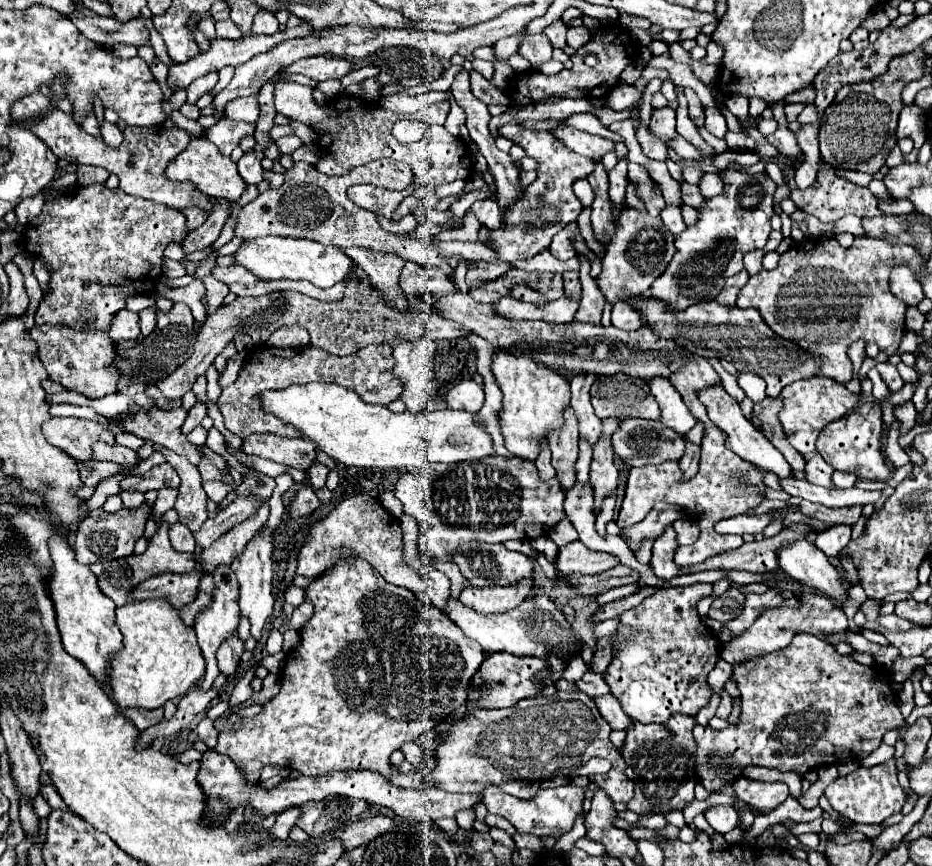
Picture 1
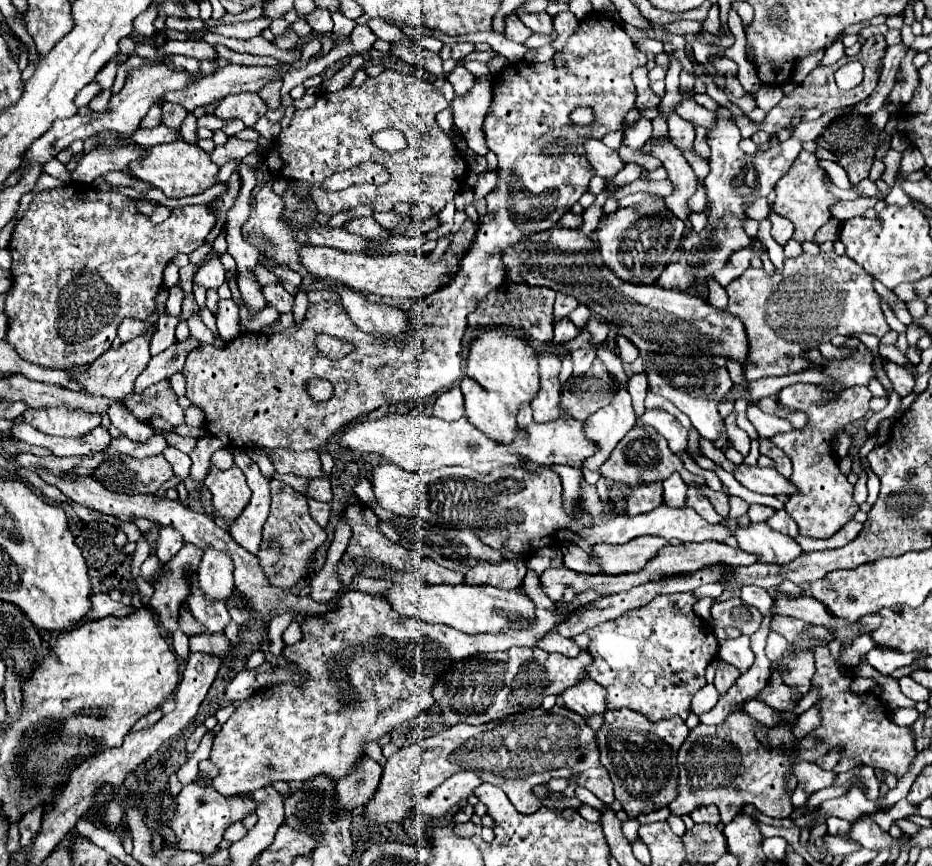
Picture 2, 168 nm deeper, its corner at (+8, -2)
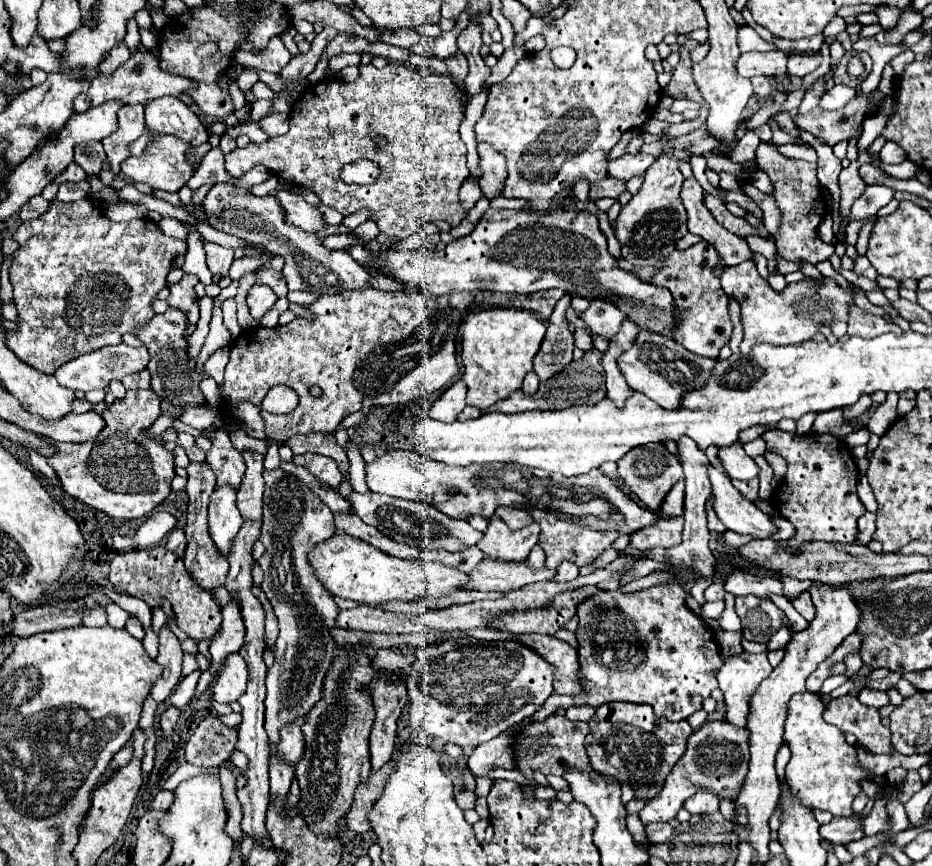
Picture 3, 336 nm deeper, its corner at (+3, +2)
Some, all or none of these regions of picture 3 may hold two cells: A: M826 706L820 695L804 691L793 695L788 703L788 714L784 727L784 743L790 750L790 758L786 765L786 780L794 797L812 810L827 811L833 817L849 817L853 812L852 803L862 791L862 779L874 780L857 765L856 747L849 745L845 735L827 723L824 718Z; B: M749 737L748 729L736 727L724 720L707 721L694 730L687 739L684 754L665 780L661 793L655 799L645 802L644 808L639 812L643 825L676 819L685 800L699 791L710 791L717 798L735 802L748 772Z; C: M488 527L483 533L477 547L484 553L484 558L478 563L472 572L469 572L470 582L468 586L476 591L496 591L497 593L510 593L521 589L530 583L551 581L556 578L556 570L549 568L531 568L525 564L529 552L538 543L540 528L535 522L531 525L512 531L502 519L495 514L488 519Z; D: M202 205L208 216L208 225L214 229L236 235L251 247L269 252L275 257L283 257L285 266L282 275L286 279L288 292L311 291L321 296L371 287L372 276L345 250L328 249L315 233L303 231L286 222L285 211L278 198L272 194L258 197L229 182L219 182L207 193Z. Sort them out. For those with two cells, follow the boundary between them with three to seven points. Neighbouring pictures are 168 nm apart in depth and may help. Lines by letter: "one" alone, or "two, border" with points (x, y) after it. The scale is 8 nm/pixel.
A: one
B: one
C: two, border (485, 557), (505, 561), (524, 564)
D: one

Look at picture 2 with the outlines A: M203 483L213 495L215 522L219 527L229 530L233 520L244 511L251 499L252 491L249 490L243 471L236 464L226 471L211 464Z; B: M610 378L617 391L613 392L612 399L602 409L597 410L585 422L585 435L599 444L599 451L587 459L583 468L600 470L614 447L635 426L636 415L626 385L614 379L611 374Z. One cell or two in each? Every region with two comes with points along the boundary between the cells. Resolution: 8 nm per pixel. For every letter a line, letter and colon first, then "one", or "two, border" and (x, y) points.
A: one
B: one

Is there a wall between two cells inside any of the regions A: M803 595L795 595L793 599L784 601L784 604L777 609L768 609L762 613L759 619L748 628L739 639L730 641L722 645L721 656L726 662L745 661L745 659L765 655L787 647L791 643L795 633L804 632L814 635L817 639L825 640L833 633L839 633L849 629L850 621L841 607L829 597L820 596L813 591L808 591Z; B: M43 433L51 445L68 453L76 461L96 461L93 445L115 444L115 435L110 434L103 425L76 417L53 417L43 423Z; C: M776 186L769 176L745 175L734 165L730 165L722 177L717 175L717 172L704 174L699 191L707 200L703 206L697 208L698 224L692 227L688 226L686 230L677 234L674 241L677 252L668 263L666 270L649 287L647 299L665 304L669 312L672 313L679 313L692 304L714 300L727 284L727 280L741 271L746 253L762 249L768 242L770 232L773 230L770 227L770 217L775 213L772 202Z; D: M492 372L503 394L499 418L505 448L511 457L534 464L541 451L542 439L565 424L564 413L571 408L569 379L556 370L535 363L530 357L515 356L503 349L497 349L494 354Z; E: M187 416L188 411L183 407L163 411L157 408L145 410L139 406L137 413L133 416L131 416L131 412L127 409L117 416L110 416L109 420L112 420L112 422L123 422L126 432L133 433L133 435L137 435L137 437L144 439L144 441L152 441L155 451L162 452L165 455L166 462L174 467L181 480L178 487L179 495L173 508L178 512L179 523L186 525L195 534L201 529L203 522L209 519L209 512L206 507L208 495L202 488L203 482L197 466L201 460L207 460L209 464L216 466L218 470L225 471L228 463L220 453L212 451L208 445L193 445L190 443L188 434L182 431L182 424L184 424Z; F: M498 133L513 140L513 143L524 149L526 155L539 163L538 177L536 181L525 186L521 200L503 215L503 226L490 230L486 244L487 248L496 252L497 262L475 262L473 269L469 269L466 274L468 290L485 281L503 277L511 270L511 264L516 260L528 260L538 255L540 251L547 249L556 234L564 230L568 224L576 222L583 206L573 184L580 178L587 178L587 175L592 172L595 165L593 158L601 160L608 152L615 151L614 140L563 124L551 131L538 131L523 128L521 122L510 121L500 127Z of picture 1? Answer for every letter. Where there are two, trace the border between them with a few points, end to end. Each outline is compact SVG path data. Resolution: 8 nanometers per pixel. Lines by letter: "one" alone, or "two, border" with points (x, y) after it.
A: one
B: one
C: two, border (722, 177), (723, 189), (721, 192), (707, 199)
D: one
E: two, border (154, 444), (156, 443), (184, 456), (196, 466)
F: two, border (551, 131), (550, 133), (555, 140), (577, 154), (592, 158)

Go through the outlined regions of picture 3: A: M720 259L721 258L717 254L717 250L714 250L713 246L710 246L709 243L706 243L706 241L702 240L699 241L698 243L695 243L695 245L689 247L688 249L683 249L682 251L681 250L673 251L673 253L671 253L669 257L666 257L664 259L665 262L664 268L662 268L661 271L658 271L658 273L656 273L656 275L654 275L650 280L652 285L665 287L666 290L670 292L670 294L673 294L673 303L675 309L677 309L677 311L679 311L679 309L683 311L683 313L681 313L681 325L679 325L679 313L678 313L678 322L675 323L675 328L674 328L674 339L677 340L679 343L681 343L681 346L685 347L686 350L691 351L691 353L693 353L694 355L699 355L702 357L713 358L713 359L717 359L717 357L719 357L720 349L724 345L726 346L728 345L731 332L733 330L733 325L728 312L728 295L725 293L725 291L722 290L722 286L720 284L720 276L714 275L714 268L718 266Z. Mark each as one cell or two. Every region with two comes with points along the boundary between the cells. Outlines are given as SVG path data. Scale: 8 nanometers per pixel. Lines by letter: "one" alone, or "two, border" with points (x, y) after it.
A: one

